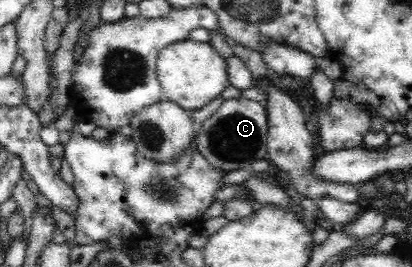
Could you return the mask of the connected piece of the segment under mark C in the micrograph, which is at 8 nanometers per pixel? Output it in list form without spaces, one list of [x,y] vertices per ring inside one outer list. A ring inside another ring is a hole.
[[[243,96],[223,101],[220,107],[200,125],[195,133],[196,152],[204,157],[212,168],[222,172],[234,171],[236,169],[251,170],[251,166],[258,160],[267,159],[267,117],[260,102],[248,100]]]

